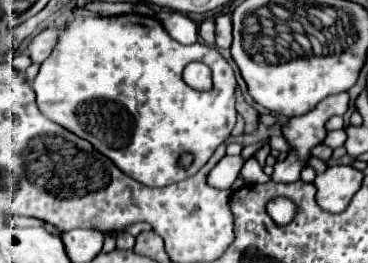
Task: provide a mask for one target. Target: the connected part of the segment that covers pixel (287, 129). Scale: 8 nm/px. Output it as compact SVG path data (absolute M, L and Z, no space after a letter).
M337 93L337 95L331 95L327 99L323 99L313 111L305 113L305 115L299 115L299 117L291 117L283 127L281 127L281 133L285 137L285 141L291 145L289 149L289 155L283 163L275 163L275 171L271 175L273 181L281 181L281 183L293 183L293 181L299 181L301 177L301 171L307 167L307 161L311 157L311 149L319 143L323 143L327 131L325 131L325 123L329 117L333 115L343 115L349 107L349 95L347 93Z

